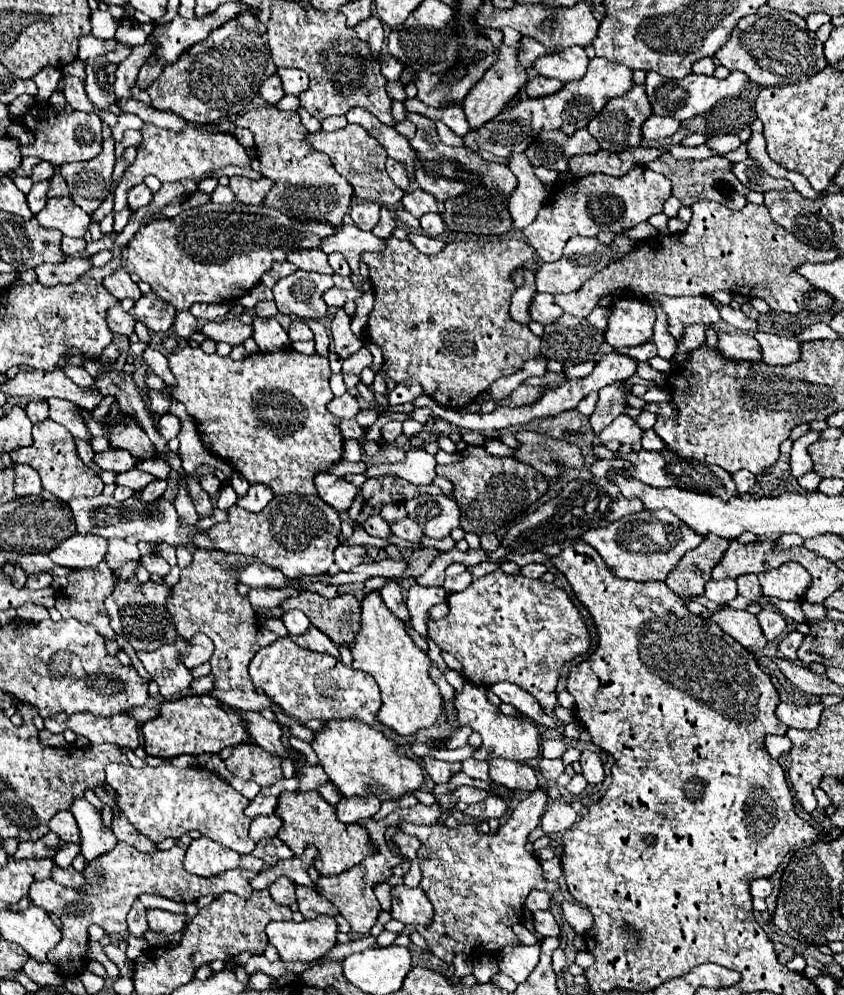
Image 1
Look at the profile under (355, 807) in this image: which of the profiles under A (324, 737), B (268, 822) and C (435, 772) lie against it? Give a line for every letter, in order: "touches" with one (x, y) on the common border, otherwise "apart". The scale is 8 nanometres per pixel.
A: touches (360, 797)
B: apart
C: apart

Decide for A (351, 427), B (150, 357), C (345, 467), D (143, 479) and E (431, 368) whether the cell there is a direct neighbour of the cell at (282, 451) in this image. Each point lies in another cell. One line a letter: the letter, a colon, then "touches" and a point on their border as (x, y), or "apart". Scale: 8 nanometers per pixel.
A: touches (339, 430)
B: touches (170, 371)
C: touches (331, 465)
D: apart
E: apart

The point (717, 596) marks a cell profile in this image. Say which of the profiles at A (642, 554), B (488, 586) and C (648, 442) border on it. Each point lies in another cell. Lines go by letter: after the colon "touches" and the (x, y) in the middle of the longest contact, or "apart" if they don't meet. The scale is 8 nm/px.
A: apart
B: apart
C: apart

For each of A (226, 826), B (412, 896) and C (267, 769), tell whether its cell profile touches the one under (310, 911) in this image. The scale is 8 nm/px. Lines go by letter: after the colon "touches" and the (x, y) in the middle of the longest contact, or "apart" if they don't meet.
A: apart
B: apart
C: apart

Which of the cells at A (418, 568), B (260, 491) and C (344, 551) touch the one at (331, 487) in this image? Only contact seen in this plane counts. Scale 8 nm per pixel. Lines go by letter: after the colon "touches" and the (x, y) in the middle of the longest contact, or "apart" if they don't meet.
A: apart
B: apart
C: apart

